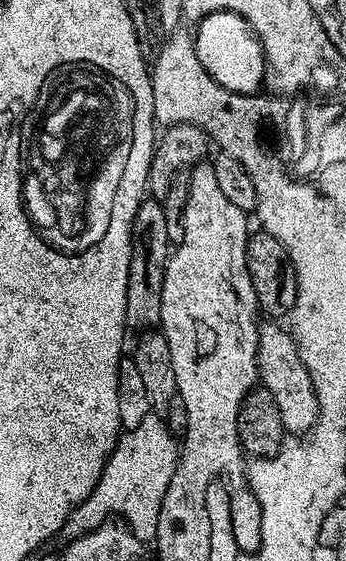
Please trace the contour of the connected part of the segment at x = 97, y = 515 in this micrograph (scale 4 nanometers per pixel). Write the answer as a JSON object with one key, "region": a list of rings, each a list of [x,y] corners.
{"region":[[[151,414],[140,422],[140,426],[123,431],[118,437],[118,445],[106,459],[100,482],[92,494],[66,520],[64,529],[67,537],[82,536],[107,523],[115,512],[117,519],[136,534],[136,538],[147,542],[153,541],[156,526],[160,518],[160,502],[172,474],[178,469],[180,444],[166,426],[161,415]]]}

